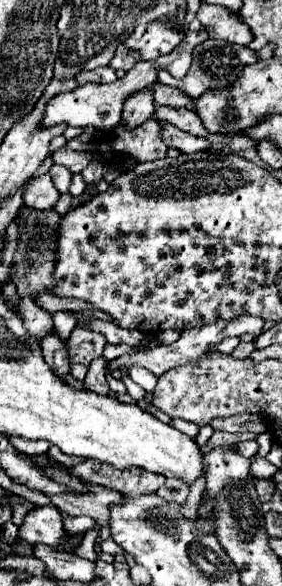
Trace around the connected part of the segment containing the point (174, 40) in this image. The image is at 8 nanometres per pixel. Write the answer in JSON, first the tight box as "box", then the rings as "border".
{"box":[124,23,184,61],"border":[[[154,23],[154,25],[142,25],[134,29],[134,33],[124,41],[124,45],[136,51],[142,61],[150,61],[164,53],[170,53],[182,39],[184,39],[184,31],[174,33],[170,25]]]}

